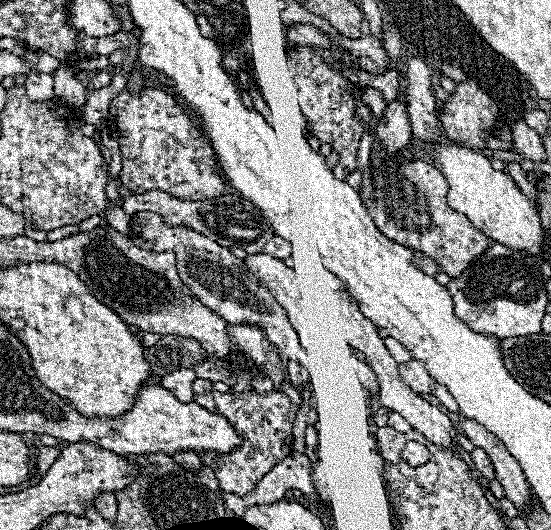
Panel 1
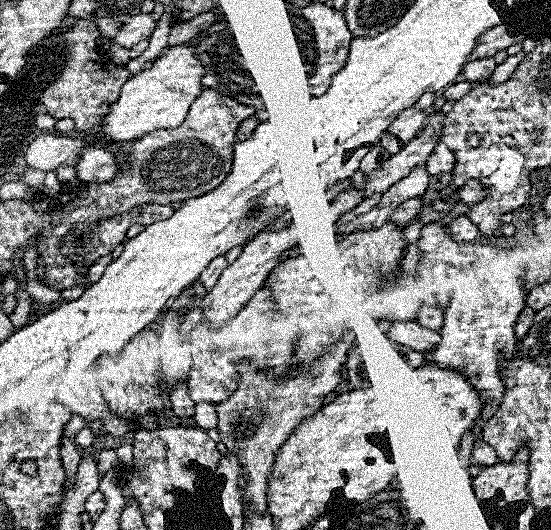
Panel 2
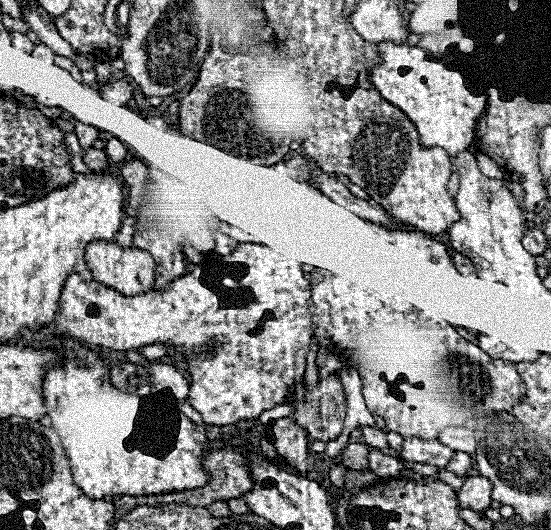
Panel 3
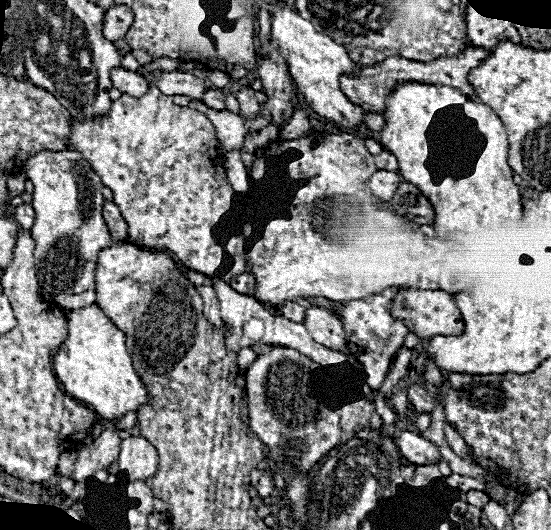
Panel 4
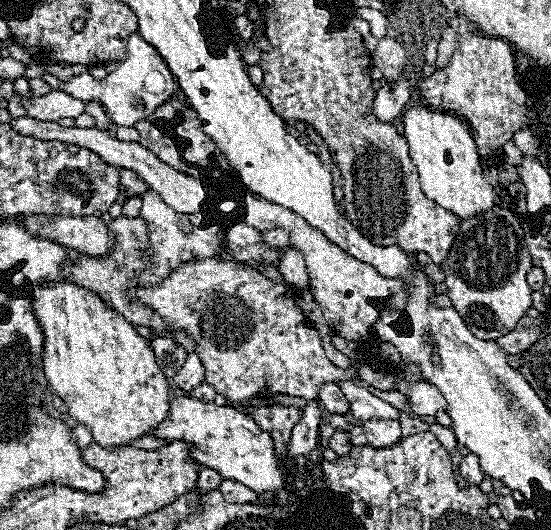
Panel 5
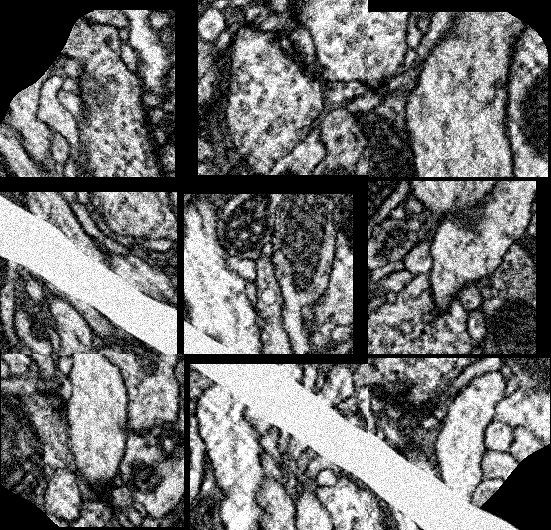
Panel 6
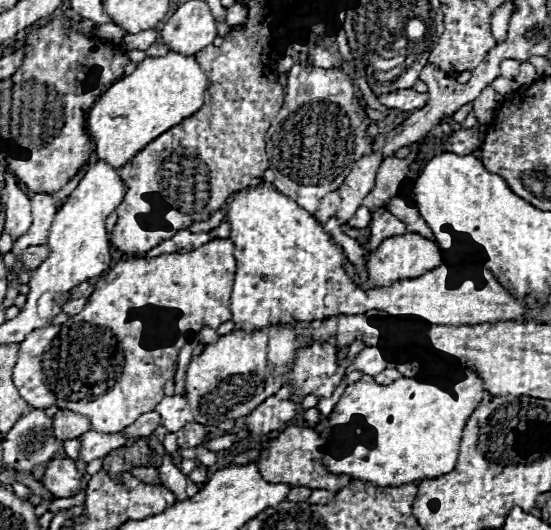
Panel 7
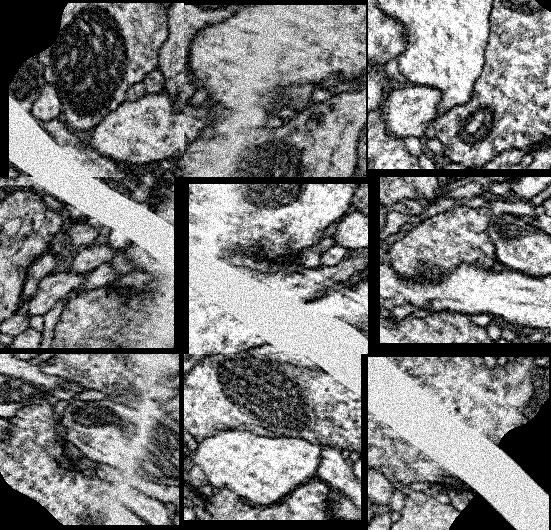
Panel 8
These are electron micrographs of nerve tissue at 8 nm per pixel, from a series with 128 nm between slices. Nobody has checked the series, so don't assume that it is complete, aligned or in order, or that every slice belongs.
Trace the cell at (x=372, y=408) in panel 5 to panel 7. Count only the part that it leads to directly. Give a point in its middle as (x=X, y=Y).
(x=95, y=445)

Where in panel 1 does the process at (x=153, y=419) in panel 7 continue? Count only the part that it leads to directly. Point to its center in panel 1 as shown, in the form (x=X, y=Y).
(x=299, y=376)

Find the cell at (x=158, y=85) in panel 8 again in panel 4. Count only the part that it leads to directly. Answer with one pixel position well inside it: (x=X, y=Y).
(x=371, y=56)

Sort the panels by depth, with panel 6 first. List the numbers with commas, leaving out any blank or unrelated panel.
6, 1, 2, 5, 8, 4, 3, 7

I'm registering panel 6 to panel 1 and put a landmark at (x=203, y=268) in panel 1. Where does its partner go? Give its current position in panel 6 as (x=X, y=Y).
(x=306, y=223)

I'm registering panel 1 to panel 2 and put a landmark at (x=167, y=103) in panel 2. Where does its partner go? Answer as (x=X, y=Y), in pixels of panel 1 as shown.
(x=466, y=189)

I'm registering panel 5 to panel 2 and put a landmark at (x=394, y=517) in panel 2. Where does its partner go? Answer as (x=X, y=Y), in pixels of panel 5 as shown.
(x=31, y=402)

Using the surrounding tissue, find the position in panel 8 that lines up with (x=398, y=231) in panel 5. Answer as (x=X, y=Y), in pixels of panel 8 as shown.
(x=211, y=383)

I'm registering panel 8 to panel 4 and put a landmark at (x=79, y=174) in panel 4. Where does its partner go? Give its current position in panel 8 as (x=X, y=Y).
(x=92, y=417)

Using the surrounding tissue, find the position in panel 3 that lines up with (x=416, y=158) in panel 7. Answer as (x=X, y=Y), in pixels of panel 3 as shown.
(x=130, y=169)

